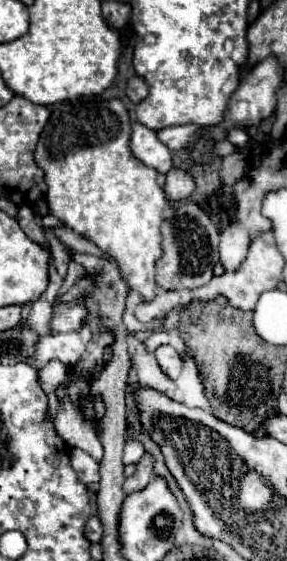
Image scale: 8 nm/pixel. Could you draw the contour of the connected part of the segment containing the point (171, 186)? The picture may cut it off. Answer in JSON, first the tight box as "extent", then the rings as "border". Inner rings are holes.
{"extent":[165,168,195,202],"border":[[[173,168],[167,172],[167,182],[165,182],[165,192],[169,194],[169,200],[179,202],[191,196],[191,192],[195,190],[195,178],[191,172],[181,170],[181,168]]]}

